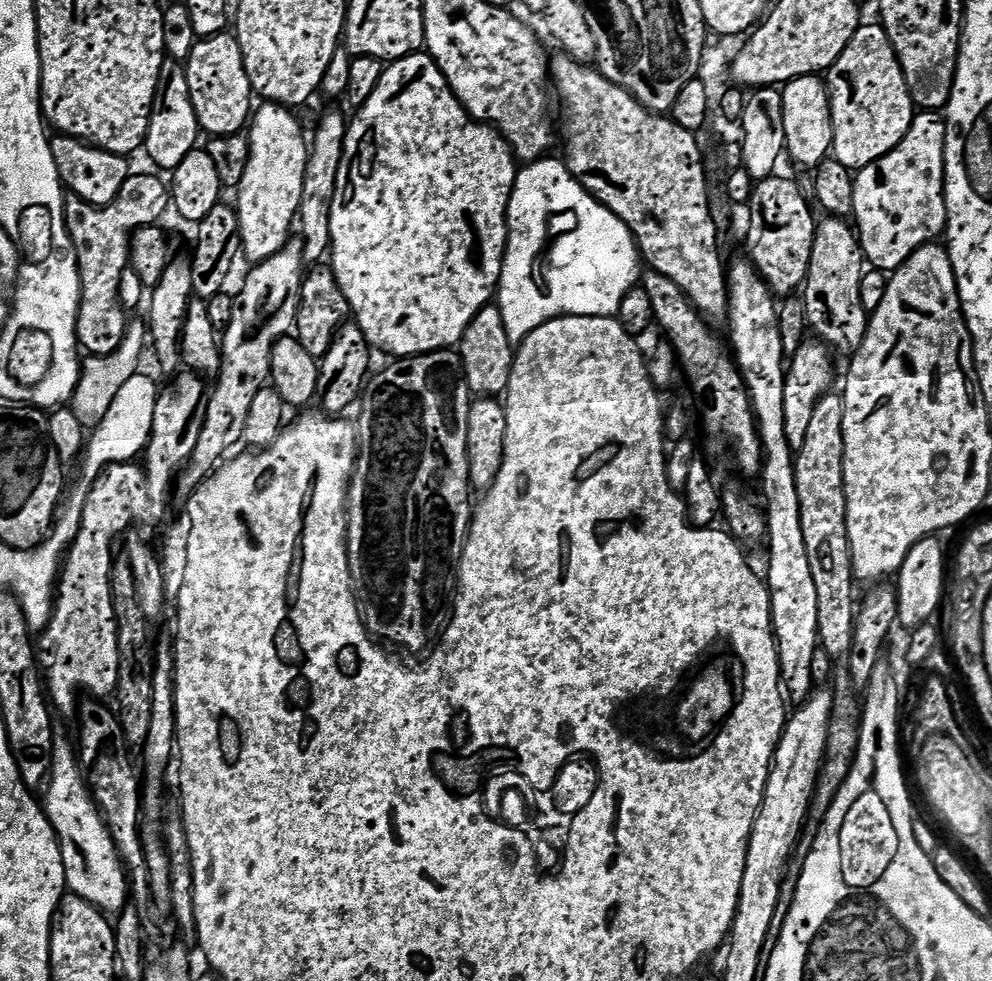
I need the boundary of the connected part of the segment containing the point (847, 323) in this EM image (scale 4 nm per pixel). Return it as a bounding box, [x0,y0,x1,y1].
[802,218,870,358]

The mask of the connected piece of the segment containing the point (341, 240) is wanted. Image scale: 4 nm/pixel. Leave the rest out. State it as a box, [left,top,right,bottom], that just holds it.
[330,51,518,358]

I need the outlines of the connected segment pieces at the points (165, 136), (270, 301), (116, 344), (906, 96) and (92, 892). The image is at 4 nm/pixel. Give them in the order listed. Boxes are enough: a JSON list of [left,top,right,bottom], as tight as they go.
[[143,59,202,170],[174,238,306,497],[64,172,170,356],[826,23,914,170],[42,744,130,914]]

